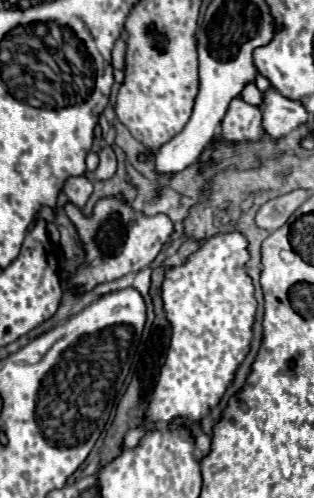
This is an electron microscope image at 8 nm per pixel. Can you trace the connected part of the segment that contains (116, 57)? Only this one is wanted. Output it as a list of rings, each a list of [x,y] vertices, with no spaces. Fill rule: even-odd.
[[[118,40],[114,44],[114,50],[112,50],[112,64],[114,64],[114,69],[124,68],[124,54],[126,54],[126,42],[124,40]]]

